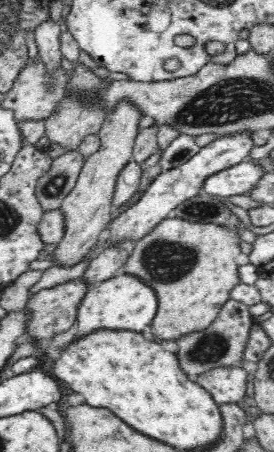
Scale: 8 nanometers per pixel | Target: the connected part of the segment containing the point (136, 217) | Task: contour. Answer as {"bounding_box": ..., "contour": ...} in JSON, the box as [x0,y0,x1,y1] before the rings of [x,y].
{"bounding_box":[109,132,254,243],"contour":[[[249,132],[223,135],[213,143],[209,143],[207,147],[200,149],[199,153],[187,160],[187,163],[162,171],[155,176],[151,185],[123,211],[123,215],[119,215],[117,219],[111,221],[111,227],[109,227],[111,239],[115,243],[121,243],[121,241],[133,241],[133,239],[146,236],[155,225],[168,217],[173,208],[179,207],[181,202],[201,193],[204,181],[211,177],[211,174],[219,173],[219,170],[229,169],[237,163],[246,161],[254,147],[249,135]]]}

